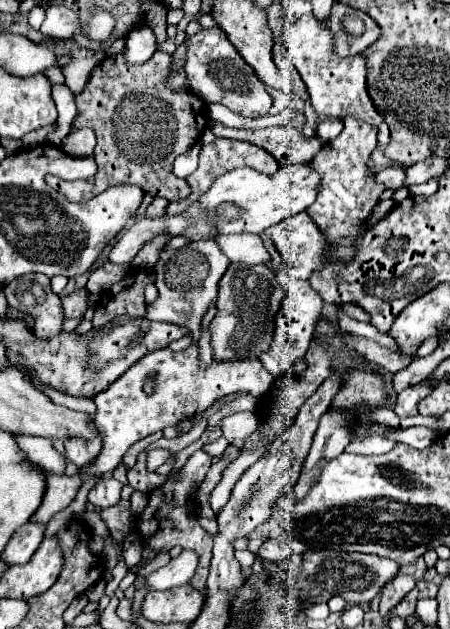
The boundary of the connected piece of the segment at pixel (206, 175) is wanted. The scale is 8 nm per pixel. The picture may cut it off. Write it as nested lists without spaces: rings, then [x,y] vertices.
[[[215,138],[211,144],[207,144],[207,146],[201,148],[201,154],[199,154],[199,168],[197,168],[191,176],[187,176],[187,182],[189,182],[189,186],[191,186],[191,194],[189,194],[185,200],[169,203],[166,214],[169,216],[180,214],[187,210],[189,206],[199,204],[199,198],[209,190],[209,186],[213,184],[213,180],[215,180],[217,176],[221,176],[221,174],[225,174],[225,172],[229,172],[229,170],[233,170],[233,168],[239,168],[239,166],[249,166],[249,168],[255,168],[255,170],[265,172],[265,174],[275,174],[275,170],[279,168],[279,164],[275,162],[275,158],[273,158],[267,150],[263,150],[263,148],[255,146],[255,144],[247,144],[247,142],[239,142],[239,140]]]

